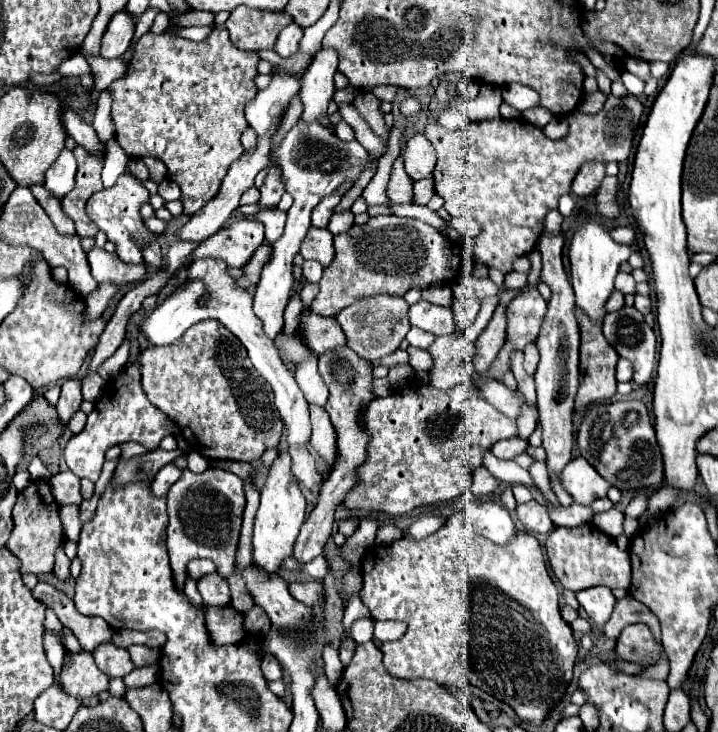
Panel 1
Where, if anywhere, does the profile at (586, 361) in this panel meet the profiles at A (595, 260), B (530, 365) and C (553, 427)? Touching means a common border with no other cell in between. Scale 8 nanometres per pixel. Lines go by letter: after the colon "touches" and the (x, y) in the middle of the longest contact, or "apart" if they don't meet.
A: touches (587, 315)
B: apart
C: touches (578, 358)

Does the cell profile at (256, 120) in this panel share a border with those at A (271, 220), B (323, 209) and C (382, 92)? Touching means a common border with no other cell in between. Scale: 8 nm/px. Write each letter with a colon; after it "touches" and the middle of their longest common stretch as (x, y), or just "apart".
A: apart
B: apart
C: apart

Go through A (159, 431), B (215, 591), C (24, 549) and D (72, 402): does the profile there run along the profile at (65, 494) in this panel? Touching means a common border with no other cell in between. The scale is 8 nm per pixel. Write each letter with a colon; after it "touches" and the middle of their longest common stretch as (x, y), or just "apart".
A: touches (74, 473)
B: apart
C: touches (53, 494)
D: apart

